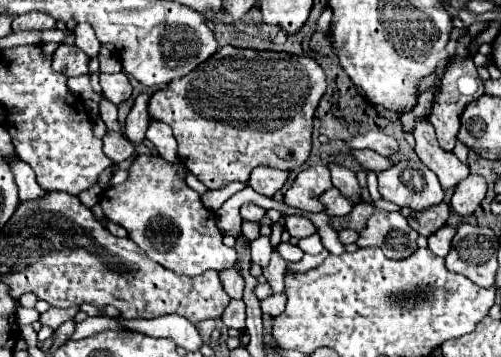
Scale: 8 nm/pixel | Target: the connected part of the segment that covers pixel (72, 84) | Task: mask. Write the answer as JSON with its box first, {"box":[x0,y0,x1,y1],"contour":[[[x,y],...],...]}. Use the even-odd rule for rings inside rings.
{"box":[67,74,100,104],"contour":[[[85,74],[85,76],[77,76],[77,78],[69,78],[67,80],[67,88],[81,100],[93,100],[97,104],[100,104],[100,95],[96,94],[91,88],[91,76]]]}

